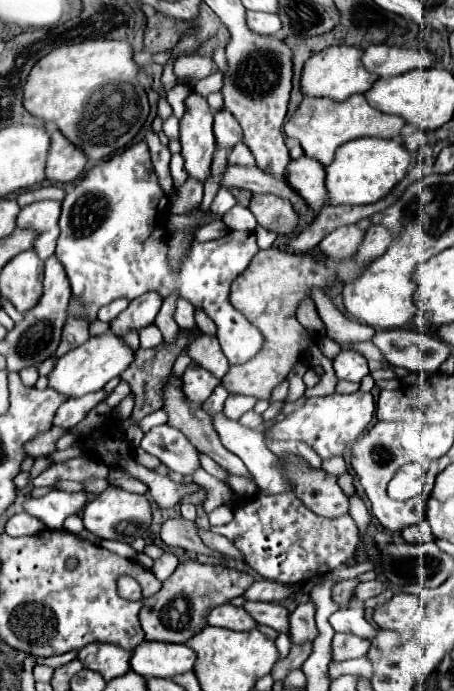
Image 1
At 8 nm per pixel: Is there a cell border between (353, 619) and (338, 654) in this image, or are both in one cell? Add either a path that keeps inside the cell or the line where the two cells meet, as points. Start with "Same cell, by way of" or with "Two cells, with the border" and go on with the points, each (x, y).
Two cells, with the border (336, 633), (351, 633), (368, 639), (372, 639)

